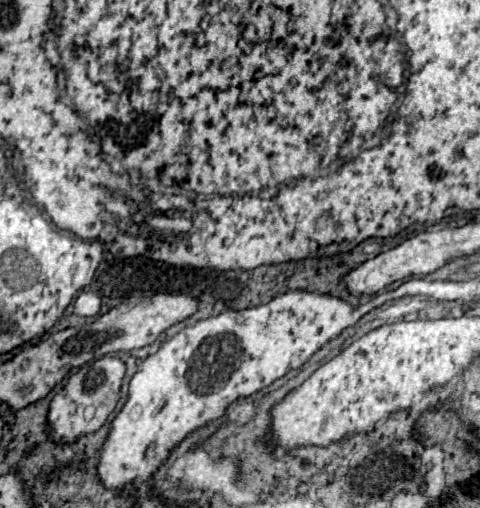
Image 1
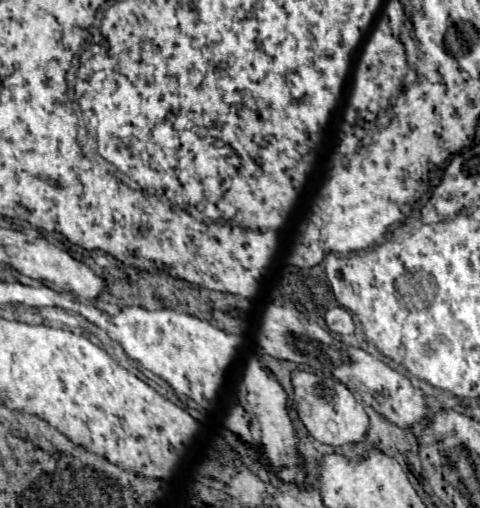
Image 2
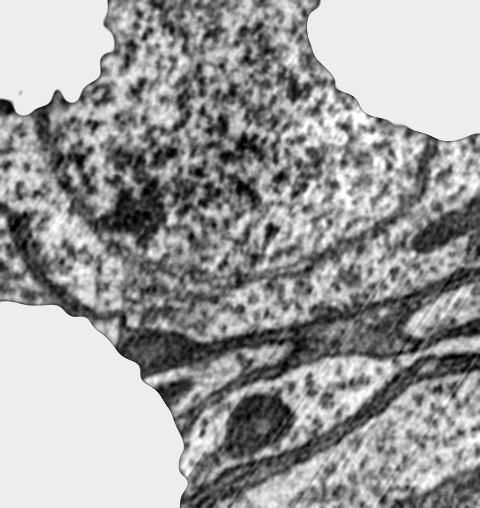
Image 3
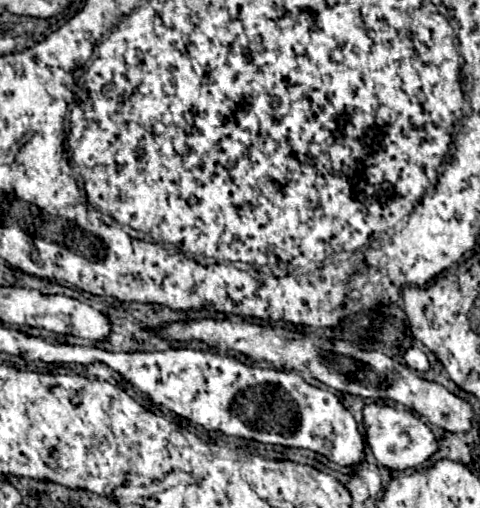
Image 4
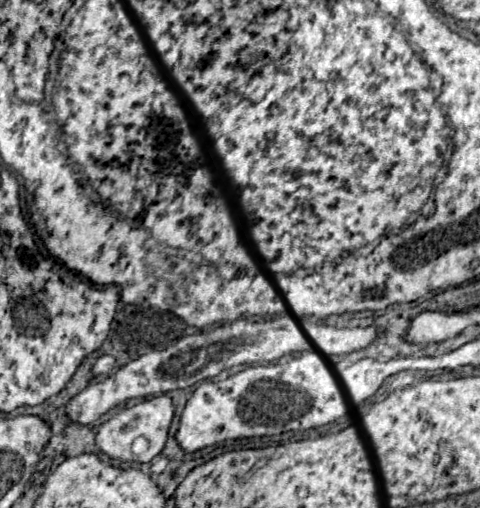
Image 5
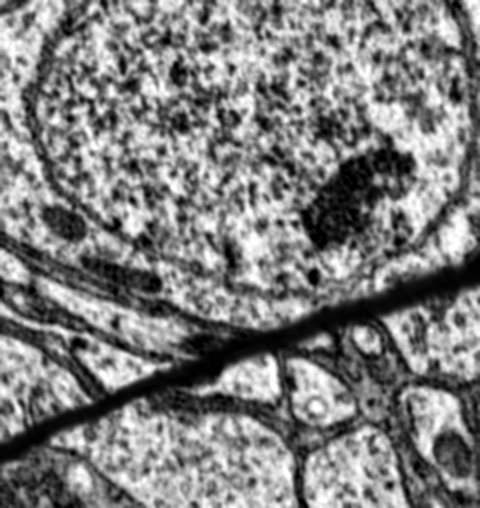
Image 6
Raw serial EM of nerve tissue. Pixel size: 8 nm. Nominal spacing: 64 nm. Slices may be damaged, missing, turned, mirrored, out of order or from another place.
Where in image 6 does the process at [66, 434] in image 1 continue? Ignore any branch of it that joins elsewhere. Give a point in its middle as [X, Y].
[307, 379]

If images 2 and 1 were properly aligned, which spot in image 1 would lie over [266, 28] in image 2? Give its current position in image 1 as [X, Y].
[226, 3]

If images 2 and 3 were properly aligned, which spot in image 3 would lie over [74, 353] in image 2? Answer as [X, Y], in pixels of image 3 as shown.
[418, 401]

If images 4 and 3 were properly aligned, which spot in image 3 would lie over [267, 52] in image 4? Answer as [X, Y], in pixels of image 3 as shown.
[230, 67]

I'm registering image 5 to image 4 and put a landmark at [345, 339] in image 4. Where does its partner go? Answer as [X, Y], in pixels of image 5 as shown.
[182, 337]

